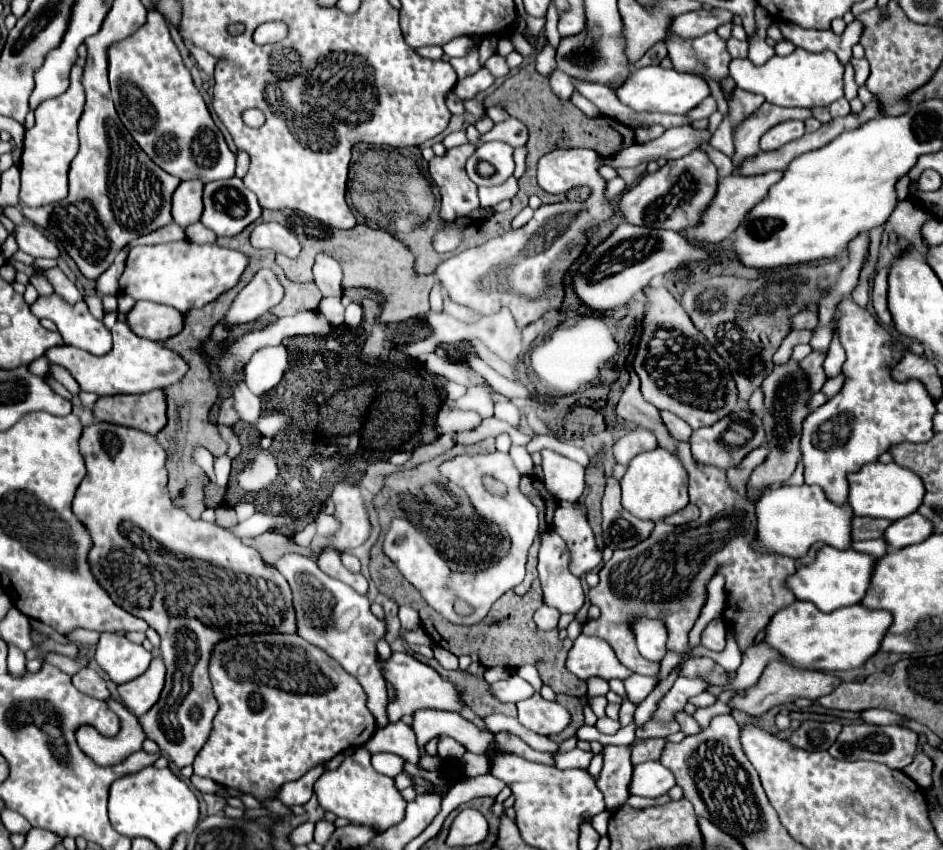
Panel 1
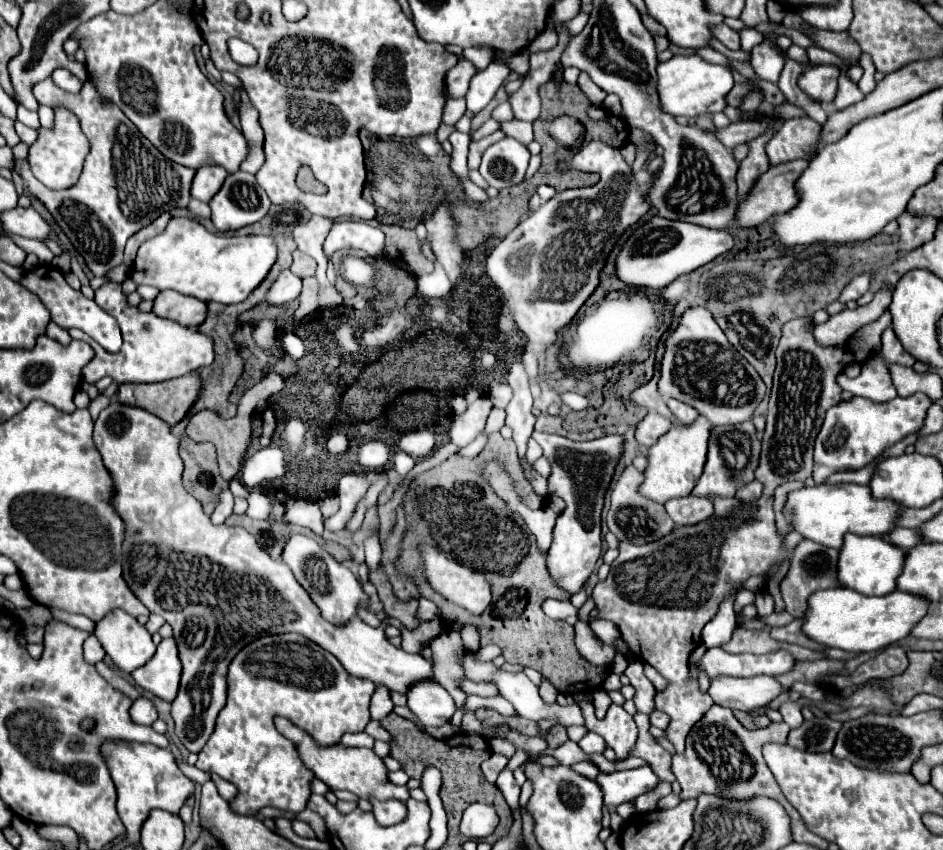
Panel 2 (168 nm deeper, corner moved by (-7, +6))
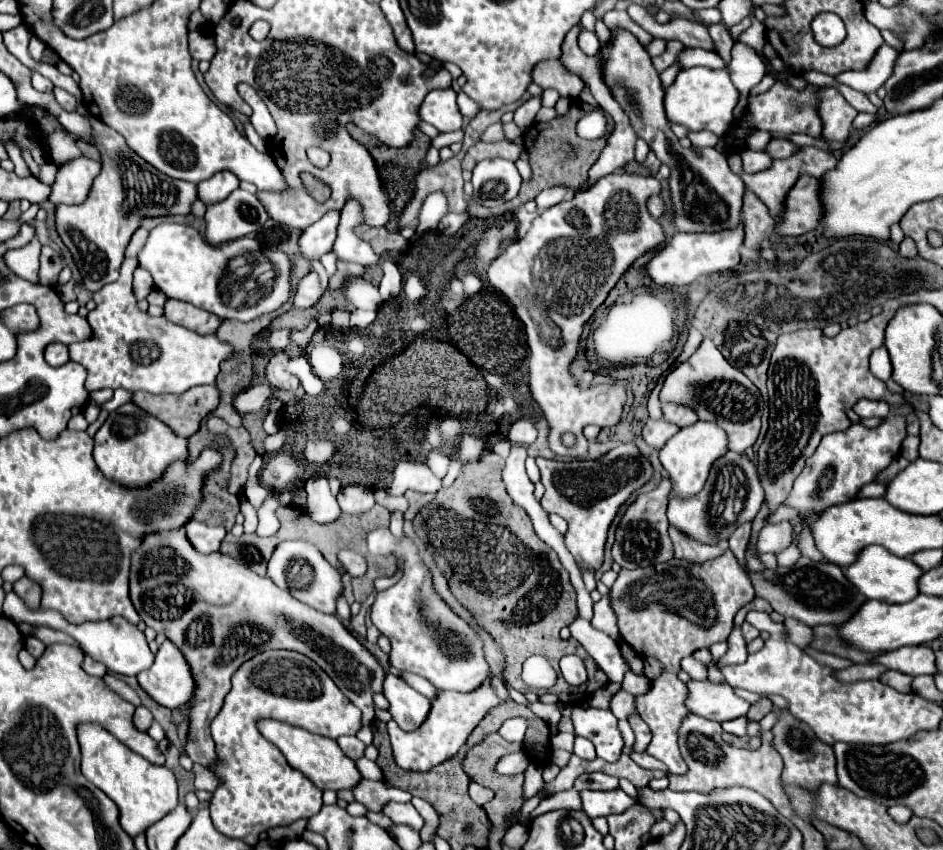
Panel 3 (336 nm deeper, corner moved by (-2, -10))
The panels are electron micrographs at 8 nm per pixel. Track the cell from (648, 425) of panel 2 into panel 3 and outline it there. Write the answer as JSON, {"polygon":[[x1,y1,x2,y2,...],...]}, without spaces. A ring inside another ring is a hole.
{"polygon":[[647,420,647,424,645,424,645,428,643,428,643,440,651,446,651,448,655,448,655,450,661,450,663,448,663,444,673,436,673,434,677,434,679,432,679,428,675,426,675,424,669,424,669,422,665,422,665,420]]}

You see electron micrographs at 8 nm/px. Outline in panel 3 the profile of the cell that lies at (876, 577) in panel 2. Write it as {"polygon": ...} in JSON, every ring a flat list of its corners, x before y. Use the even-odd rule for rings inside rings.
{"polygon":[[867,546,857,554,855,562,843,570,843,574,847,574,847,580,851,580,851,584,855,584,855,588,859,588,865,598,887,604,901,604,913,600,919,594,917,580,923,570,915,566,909,558,899,558,887,552,883,546]]}

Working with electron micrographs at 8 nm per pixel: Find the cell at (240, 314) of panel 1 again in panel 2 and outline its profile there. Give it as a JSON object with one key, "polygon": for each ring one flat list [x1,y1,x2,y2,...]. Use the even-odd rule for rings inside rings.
{"polygon":[[284,270,278,276,278,280,274,282,274,286,270,288,266,302,280,306,280,304,296,300,300,296,300,292,302,292,302,278,294,276,290,270]]}

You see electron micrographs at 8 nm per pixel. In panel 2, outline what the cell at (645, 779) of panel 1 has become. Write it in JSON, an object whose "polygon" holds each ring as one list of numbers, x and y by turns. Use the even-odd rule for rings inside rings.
{"polygon":[[642,766,634,770,598,774,596,782,604,794,604,804,608,808,616,808,622,802,636,800,640,794,654,788,660,780,650,766]]}

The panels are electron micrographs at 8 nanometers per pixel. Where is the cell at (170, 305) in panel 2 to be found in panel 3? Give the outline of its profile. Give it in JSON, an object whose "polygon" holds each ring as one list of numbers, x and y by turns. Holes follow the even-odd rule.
{"polygon":[[167,300,165,304,165,318,173,324,179,324,191,332,199,334,213,334,221,322,215,314,209,314,201,308,185,304,181,300]]}

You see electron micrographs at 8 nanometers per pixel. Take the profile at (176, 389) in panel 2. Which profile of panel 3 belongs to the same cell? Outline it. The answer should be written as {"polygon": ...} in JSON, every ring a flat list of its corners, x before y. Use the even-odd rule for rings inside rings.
{"polygon":[[193,386,183,394,147,394,135,392,131,398,147,414,163,420,177,436,189,438,197,432,199,422,219,404,215,386]]}

